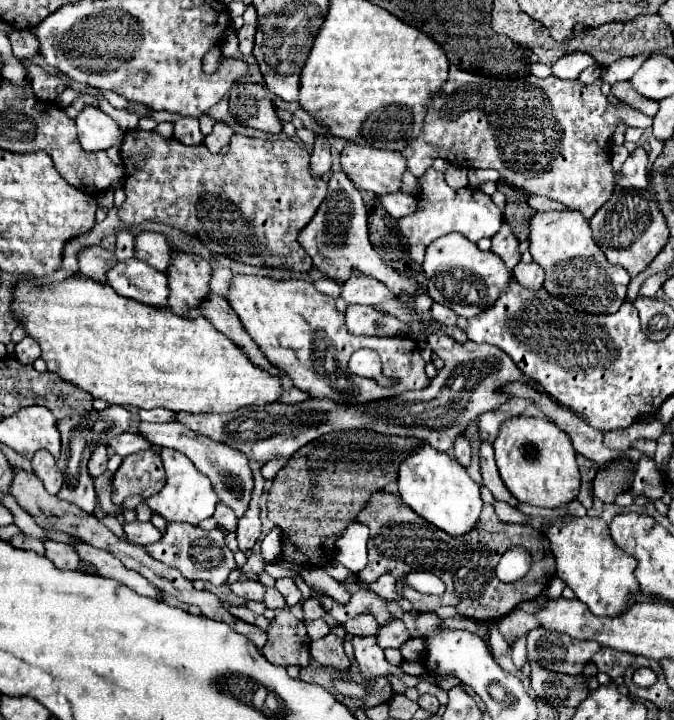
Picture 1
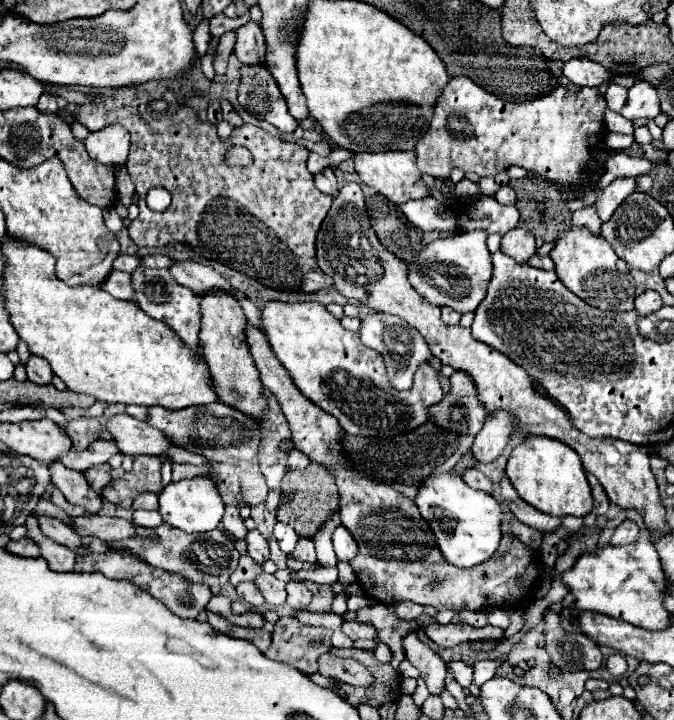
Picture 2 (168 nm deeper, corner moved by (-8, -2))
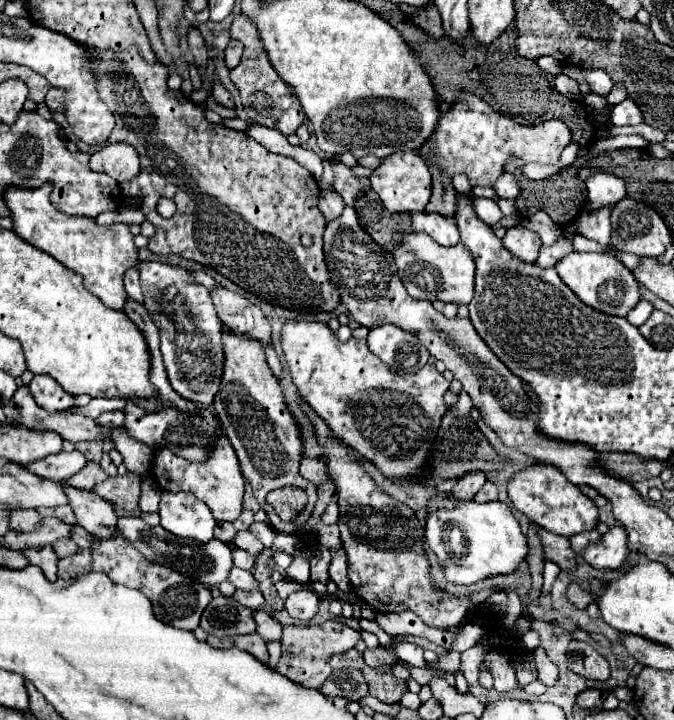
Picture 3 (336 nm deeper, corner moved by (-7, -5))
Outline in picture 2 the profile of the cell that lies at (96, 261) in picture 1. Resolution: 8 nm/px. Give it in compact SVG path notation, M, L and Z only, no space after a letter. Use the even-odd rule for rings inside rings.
M112 271L106 281L102 281L102 289L116 299L134 299L134 291L130 287L130 273L124 271Z

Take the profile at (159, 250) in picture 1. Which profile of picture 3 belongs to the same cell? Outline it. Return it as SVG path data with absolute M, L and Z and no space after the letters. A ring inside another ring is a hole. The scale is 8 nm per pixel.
M217 288L217 290L211 290L211 298L219 318L233 334L257 340L263 346L271 344L269 320L245 296L235 294L227 288Z

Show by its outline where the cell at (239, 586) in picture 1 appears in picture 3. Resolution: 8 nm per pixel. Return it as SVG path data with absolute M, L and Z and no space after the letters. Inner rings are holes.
M235 590L233 598L239 604L243 604L243 606L247 606L251 610L259 610L265 604L265 598L263 598L263 594L259 590Z

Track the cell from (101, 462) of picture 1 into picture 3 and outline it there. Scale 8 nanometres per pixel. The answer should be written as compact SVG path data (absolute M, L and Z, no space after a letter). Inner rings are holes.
M87 462L81 472L77 472L75 476L71 476L67 480L69 486L75 486L75 488L81 488L81 490L93 490L93 486L97 482L103 482L107 478L107 474L103 472L103 468L95 462Z

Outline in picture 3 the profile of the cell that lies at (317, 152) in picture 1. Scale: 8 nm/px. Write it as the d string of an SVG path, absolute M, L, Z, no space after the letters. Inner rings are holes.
M323 192L319 196L319 210L321 210L325 222L331 222L331 220L339 218L343 208L345 208L343 198L337 192Z

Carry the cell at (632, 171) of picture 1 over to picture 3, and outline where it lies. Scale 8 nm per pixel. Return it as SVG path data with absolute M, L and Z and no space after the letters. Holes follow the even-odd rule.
M611 208L595 210L591 214L587 214L587 212L581 214L579 224L577 224L577 234L585 236L589 240L597 240L601 244L609 244L609 234L611 234L609 214L611 214Z

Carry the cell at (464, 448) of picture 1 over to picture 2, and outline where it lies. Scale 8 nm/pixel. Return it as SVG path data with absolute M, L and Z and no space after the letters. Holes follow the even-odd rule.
M468 467L468 469L464 471L464 481L466 481L470 487L474 487L474 489L482 489L482 491L486 491L486 493L492 491L492 481L490 481L482 471L478 471L476 467Z

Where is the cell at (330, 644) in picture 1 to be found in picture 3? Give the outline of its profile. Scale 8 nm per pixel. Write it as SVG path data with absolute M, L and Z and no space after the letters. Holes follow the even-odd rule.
M355 668L333 670L331 676L321 686L321 692L327 698L347 698L349 702L359 702L359 698L367 696L367 686L363 684L363 674Z

